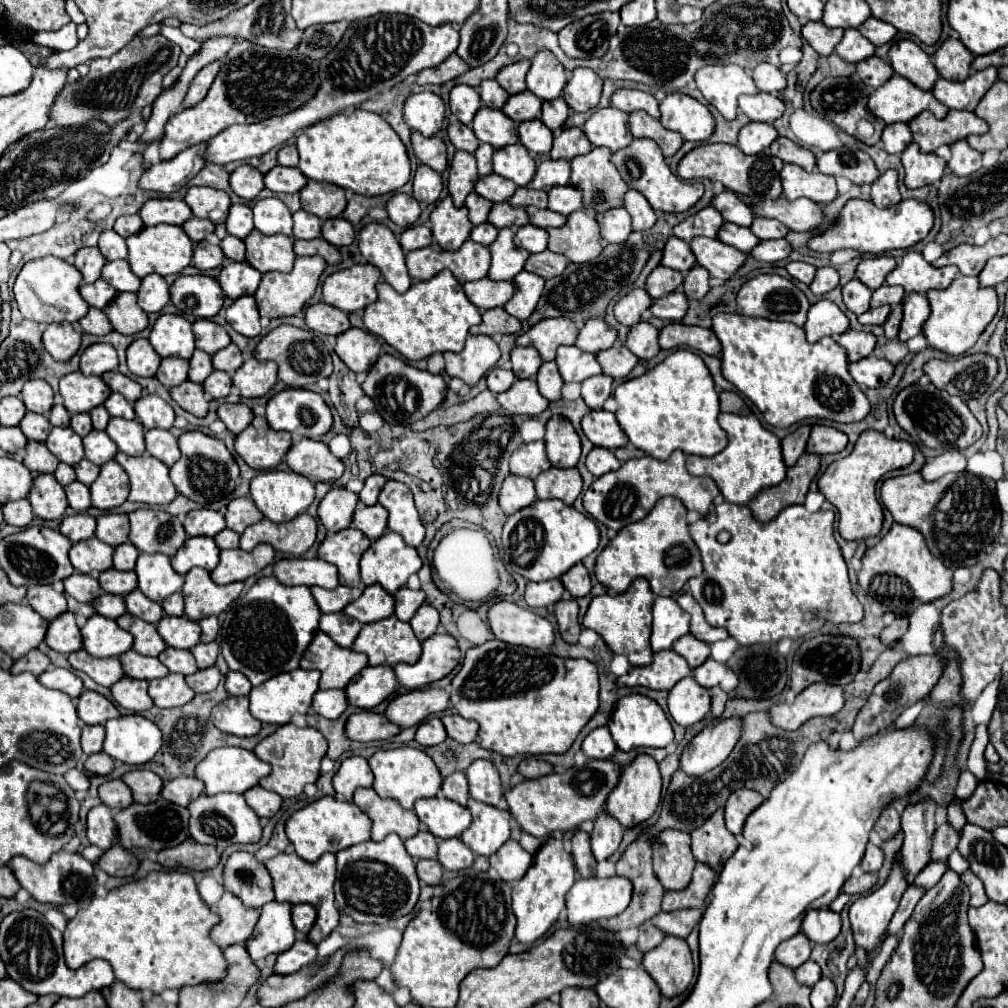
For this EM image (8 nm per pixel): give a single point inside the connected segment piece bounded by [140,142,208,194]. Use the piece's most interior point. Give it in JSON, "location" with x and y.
{"location":[169,175]}

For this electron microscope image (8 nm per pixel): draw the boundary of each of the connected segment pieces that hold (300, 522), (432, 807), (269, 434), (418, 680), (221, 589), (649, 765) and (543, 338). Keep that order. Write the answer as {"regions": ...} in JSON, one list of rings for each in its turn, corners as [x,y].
{"regions":[[[[298,514],[288,522],[272,522],[262,518],[258,524],[248,526],[240,536],[240,548],[252,550],[256,544],[266,542],[284,554],[300,556],[316,540],[316,520],[310,514]]],[[[442,796],[422,798],[414,806],[420,822],[440,840],[460,836],[470,826],[470,810]]],[[[254,416],[252,424],[234,440],[238,456],[254,470],[276,468],[290,444],[292,436],[288,432],[272,430],[264,416]]],[[[434,634],[424,640],[422,656],[416,664],[396,664],[396,680],[400,686],[416,690],[448,676],[460,660],[458,644],[448,634]]],[[[192,568],[184,576],[184,614],[190,620],[202,620],[204,616],[218,616],[226,610],[242,592],[242,582],[218,586],[212,582],[208,570]]],[[[640,754],[628,766],[624,766],[620,770],[618,784],[608,794],[606,812],[610,816],[614,816],[624,828],[640,824],[640,822],[648,820],[656,812],[658,802],[660,802],[660,790],[662,790],[662,776],[660,776],[656,760],[652,756],[648,756],[648,754]]],[[[544,318],[528,332],[516,338],[518,346],[532,346],[540,352],[542,360],[554,360],[556,348],[562,344],[574,344],[578,328],[570,318]]]]}

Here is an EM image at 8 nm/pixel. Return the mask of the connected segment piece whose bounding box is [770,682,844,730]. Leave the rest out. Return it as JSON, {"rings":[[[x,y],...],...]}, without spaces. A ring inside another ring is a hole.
{"rings":[[[814,682],[806,690],[802,690],[792,704],[774,704],[770,708],[770,718],[776,722],[776,726],[784,730],[798,730],[806,720],[816,718],[816,716],[834,716],[842,710],[844,706],[844,690],[836,684],[826,684],[826,682]]]}

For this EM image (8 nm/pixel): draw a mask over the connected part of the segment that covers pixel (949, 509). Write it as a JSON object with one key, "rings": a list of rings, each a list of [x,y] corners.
{"rings":[[[918,472],[894,476],[884,480],[880,498],[894,522],[916,528],[924,536],[928,550],[950,570],[958,566],[974,566],[984,546],[1000,532],[1002,512],[996,498],[996,484],[994,480],[972,472],[946,474],[934,482],[922,480]]]}

